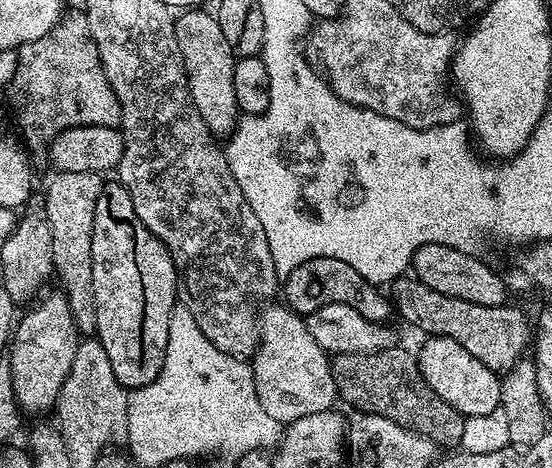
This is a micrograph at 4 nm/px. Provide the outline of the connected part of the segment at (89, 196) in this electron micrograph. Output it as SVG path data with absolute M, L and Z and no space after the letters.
M58 173L46 189L44 216L52 231L52 263L61 292L72 311L79 334L96 330L96 295L92 287L92 227L96 219L96 203L100 199L103 178L96 173Z

